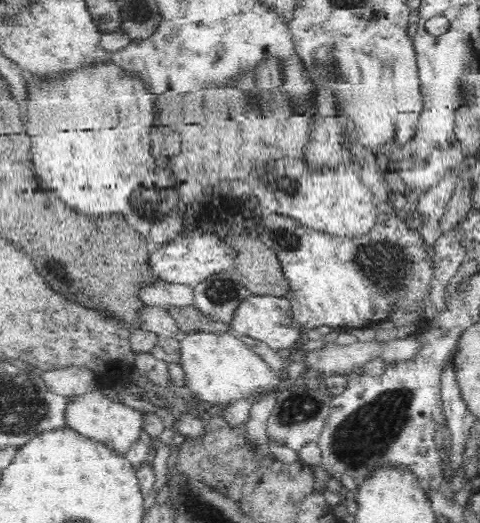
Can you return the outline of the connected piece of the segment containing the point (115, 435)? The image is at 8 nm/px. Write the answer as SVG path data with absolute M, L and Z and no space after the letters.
M97 389L69 399L65 412L65 426L76 431L79 435L105 444L108 448L125 455L141 435L141 430L143 430L142 416L143 413L140 411L136 411L124 403L116 403L110 395L104 395L104 393L100 393L100 389Z

